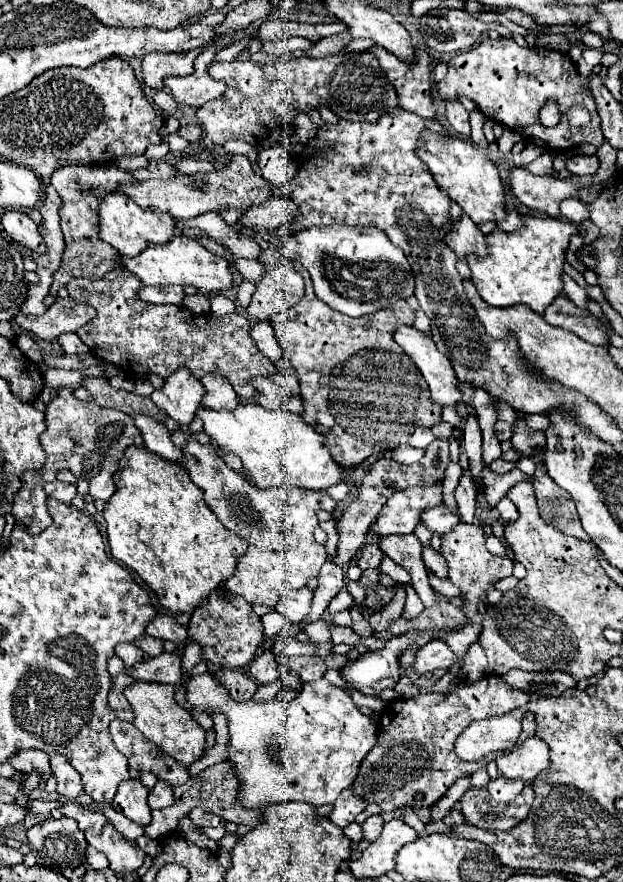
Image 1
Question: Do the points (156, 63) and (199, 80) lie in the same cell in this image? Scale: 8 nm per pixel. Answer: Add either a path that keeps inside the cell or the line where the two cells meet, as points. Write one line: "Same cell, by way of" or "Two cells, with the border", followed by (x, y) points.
Two cells, with the border (163, 88), (165, 78), (183, 77), (193, 74), (195, 60), (203, 52), (203, 48)

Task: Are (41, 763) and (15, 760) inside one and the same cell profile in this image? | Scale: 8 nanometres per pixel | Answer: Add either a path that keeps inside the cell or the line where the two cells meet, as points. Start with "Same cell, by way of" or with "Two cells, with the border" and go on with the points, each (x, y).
Same cell, by way of (37, 759)

